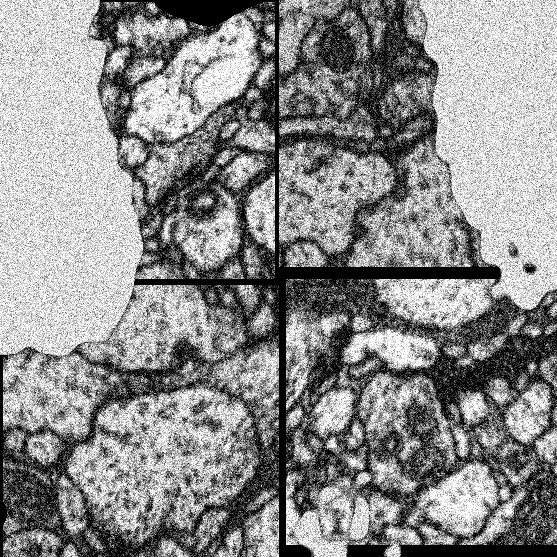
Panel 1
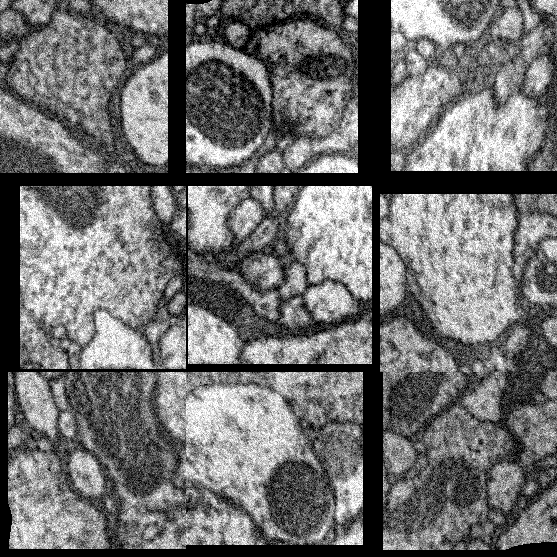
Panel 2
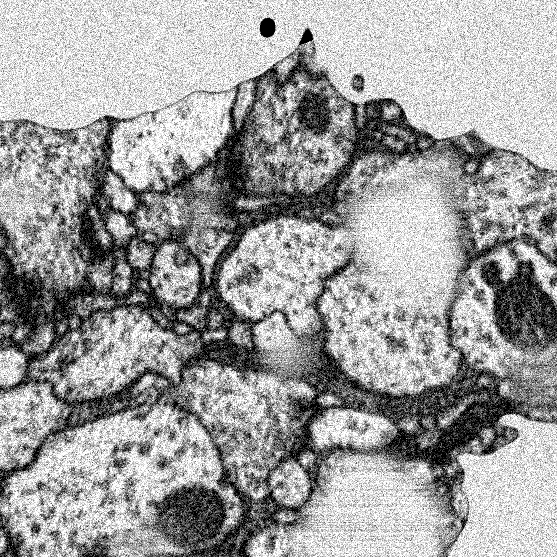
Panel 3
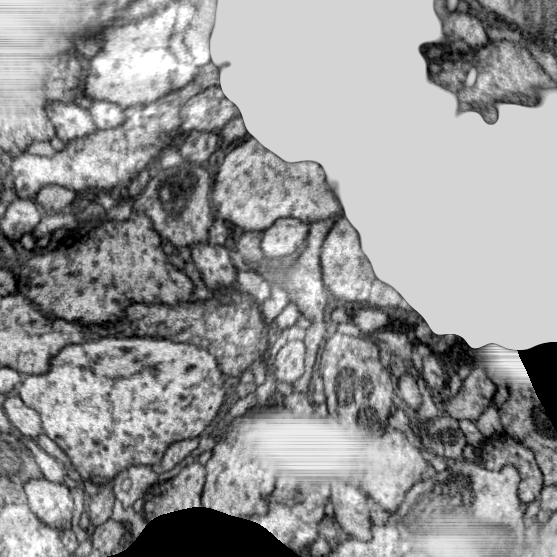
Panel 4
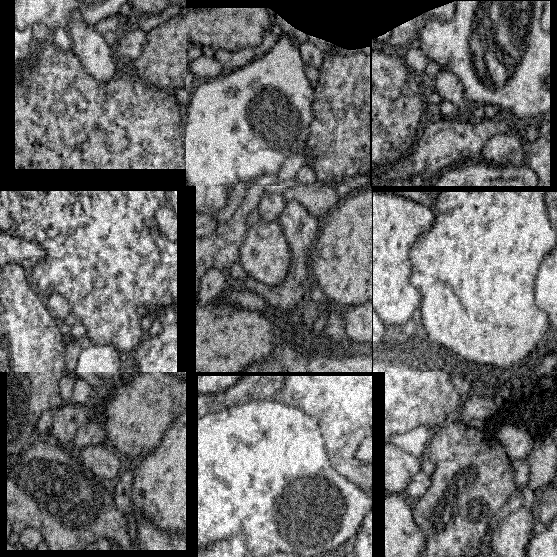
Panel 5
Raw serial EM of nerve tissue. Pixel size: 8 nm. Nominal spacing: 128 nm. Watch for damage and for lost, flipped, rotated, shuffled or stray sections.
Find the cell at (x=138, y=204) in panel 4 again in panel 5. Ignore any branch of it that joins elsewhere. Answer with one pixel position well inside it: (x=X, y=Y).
(x=267, y=260)

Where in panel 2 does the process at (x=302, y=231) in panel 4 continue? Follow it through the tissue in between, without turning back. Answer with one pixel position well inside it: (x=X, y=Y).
(x=332, y=302)

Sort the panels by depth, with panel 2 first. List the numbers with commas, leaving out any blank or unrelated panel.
2, 5, 3, 1, 4

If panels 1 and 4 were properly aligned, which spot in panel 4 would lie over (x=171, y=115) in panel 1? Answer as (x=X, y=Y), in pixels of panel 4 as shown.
(x=161, y=71)

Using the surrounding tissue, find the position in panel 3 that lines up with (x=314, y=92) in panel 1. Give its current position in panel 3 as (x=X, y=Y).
(x=285, y=160)

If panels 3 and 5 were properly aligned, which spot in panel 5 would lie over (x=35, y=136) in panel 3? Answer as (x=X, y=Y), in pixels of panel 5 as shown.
(x=118, y=129)

